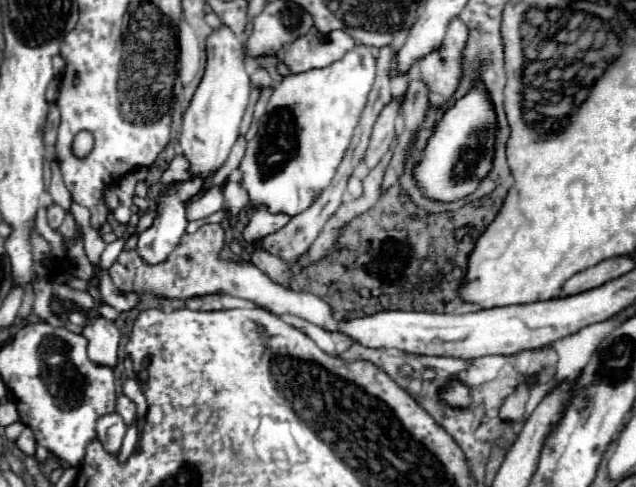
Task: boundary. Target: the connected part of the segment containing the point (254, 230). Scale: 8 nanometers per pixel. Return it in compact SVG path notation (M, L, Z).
M264 207L256 209L248 221L248 225L242 231L242 239L246 243L258 243L262 241L262 237L276 233L278 229L282 229L286 223L290 221L288 215L272 215L268 213Z

